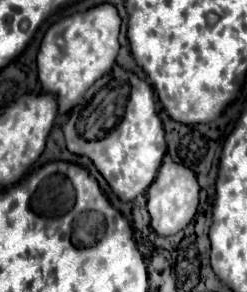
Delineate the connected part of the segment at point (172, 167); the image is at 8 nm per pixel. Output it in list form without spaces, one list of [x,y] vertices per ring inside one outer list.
[[[165,158],[157,172],[157,178],[147,190],[147,210],[151,214],[153,230],[161,236],[169,236],[183,230],[195,216],[197,206],[199,206],[199,184],[195,172],[183,164],[173,162],[171,158]]]

